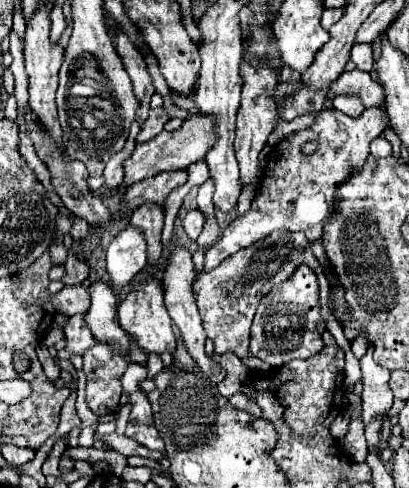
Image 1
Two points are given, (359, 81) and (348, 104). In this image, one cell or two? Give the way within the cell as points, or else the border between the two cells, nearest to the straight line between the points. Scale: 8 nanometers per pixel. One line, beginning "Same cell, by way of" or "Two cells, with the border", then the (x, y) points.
Two cells, with the border (332, 99), (344, 94), (355, 94), (355, 97), (360, 97), (362, 104), (365, 106), (365, 109)

